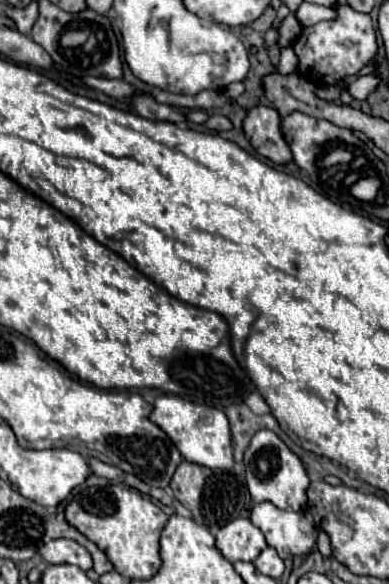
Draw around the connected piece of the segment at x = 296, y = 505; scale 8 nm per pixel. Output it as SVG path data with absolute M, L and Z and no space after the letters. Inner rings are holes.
M260 429L252 441L250 447L244 453L244 465L246 465L246 485L252 495L254 503L270 501L280 509L292 509L302 511L308 503L308 487L310 477L304 467L304 463L290 451L290 447L270 429Z

